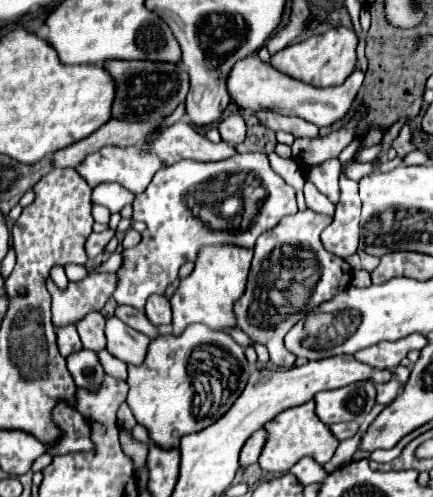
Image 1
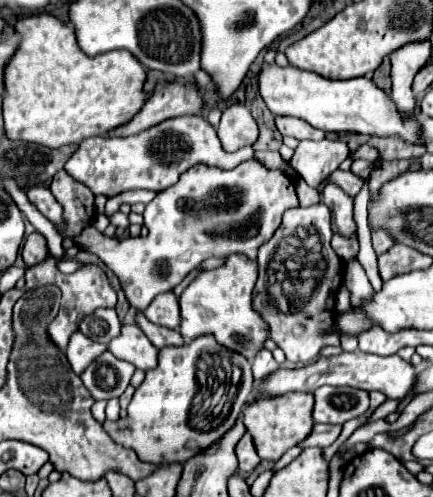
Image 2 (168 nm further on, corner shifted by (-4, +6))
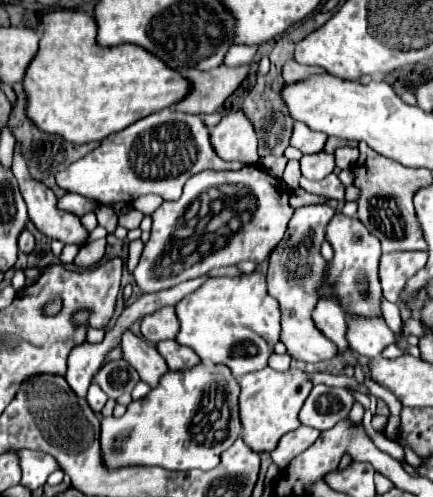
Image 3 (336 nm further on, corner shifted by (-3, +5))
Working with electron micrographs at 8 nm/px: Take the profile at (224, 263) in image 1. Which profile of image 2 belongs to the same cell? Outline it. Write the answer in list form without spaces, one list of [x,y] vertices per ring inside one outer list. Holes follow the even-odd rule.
[[[229,255],[221,267],[201,271],[179,297],[183,339],[191,341],[199,335],[211,333],[221,345],[243,353],[251,361],[267,339],[265,321],[251,309],[251,291],[255,281],[257,261],[251,261],[243,255]]]

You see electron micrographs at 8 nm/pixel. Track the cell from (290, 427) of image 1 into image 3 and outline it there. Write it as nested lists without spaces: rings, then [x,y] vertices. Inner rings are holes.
[[[264,368],[258,372],[244,374],[240,380],[240,422],[242,422],[242,440],[254,452],[272,452],[278,440],[300,426],[298,412],[312,390],[310,376],[300,368],[290,368],[286,372],[276,372],[272,368]]]

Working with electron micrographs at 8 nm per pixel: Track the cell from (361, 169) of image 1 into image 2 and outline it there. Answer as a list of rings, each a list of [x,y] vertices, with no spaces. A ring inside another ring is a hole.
[[[337,169],[335,173],[329,175],[329,179],[333,183],[337,183],[347,195],[355,197],[359,193],[359,189],[363,187],[363,179],[359,175],[355,175],[353,171],[343,171],[343,169]]]

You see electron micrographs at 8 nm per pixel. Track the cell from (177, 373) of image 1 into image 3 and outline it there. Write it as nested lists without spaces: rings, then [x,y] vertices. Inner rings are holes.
[[[202,362],[192,370],[168,372],[162,376],[158,388],[142,400],[136,400],[128,406],[126,414],[120,418],[102,420],[102,460],[108,470],[126,468],[126,466],[160,466],[166,470],[212,470],[218,466],[220,456],[234,440],[240,436],[240,414],[238,414],[238,382],[226,366],[212,362]]]

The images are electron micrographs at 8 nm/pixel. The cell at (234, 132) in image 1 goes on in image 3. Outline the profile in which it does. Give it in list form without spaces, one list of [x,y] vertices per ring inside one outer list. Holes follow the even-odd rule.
[[[244,112],[226,114],[220,124],[210,130],[210,144],[222,160],[242,160],[246,164],[256,164],[260,158],[254,126]]]

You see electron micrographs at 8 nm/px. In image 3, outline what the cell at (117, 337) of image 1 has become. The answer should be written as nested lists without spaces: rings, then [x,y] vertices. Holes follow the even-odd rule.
[[[130,330],[122,334],[122,350],[124,350],[124,360],[128,360],[140,374],[140,378],[150,386],[158,386],[162,374],[168,372],[166,360],[158,354],[156,346],[146,342],[144,338],[134,336]]]

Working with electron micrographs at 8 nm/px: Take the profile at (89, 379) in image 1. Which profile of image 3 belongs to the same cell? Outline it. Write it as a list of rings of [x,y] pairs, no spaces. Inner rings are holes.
[[[118,360],[118,362],[106,364],[96,374],[96,382],[108,394],[108,398],[116,400],[124,392],[132,392],[132,388],[140,382],[140,378],[138,378],[138,372],[126,360]]]

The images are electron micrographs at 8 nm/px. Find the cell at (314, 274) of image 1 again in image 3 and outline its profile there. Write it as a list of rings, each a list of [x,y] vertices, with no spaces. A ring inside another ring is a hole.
[[[328,204],[318,206],[304,206],[298,208],[290,220],[286,246],[282,254],[270,254],[270,268],[268,268],[268,292],[272,298],[280,302],[282,310],[282,342],[288,348],[288,354],[296,360],[304,362],[322,362],[336,356],[336,346],[314,326],[310,314],[318,302],[314,288],[322,282],[326,260],[320,254],[320,246],[324,242],[324,232],[332,216],[336,214],[334,208]],[[296,252],[296,254],[294,254]]]

